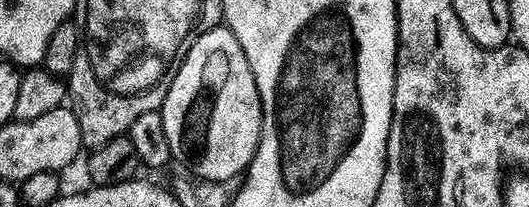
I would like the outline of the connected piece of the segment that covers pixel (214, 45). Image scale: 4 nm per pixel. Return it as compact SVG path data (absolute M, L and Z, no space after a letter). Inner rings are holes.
M228 26L207 30L191 45L159 111L163 118L163 130L167 134L170 157L174 161L178 160L186 168L182 169L198 181L236 181L248 169L261 141L261 99L251 74L251 66L243 54L243 46L239 46Z

